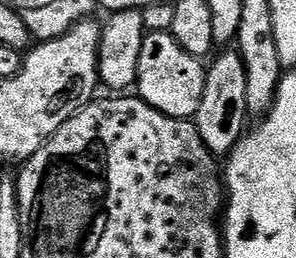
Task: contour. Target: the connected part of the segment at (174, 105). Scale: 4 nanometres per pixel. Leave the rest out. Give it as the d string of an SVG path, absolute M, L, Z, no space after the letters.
M147 33L141 43L141 59L137 59L137 95L149 107L170 117L194 118L201 107L201 95L205 95L207 69L198 57L189 55L181 43L169 33Z

